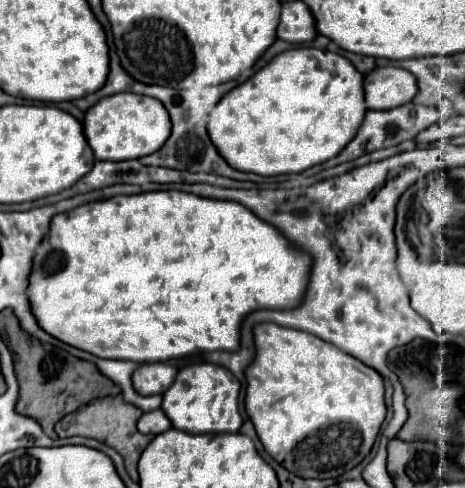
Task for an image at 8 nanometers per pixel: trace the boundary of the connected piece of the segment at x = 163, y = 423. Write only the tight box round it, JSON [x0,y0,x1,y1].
[138,409,172,435]

